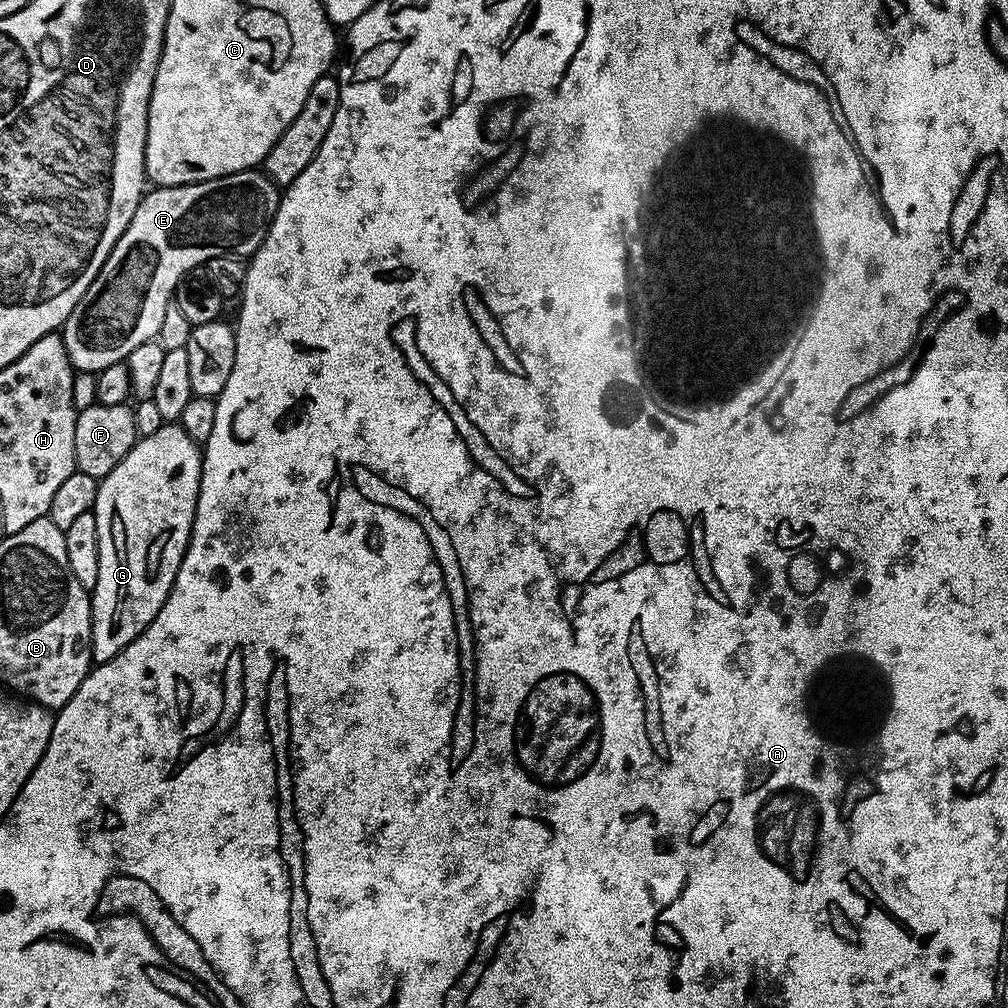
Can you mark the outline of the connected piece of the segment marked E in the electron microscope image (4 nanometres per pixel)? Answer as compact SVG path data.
M260 170L235 172L213 180L200 180L196 184L169 188L156 186L145 191L138 210L134 210L134 218L130 218L130 226L126 226L110 250L102 270L94 282L90 282L86 294L82 294L78 306L74 306L68 321L62 325L64 345L73 369L99 374L106 366L121 363L128 358L124 356L142 347L147 340L155 341L160 335L162 318L166 318L166 306L173 299L182 277L219 256L251 257L264 241L272 215L280 205L281 195L276 181Z

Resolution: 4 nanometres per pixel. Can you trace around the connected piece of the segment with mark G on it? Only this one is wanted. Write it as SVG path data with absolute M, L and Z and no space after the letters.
M168 422L161 431L139 437L138 446L132 449L123 464L99 481L94 509L98 526L98 578L90 589L92 659L96 664L114 658L127 644L134 642L134 638L141 636L172 593L172 583L192 536L203 465L201 445L179 423Z

